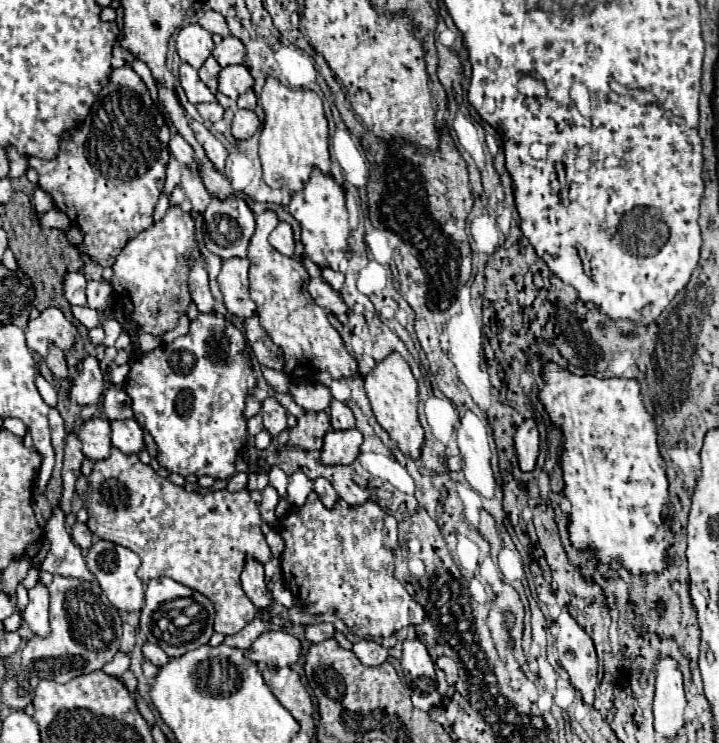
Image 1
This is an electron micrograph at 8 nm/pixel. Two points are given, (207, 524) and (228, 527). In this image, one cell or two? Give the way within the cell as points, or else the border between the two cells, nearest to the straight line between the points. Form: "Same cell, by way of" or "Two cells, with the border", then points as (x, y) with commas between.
Same cell, by way of (216, 532)

